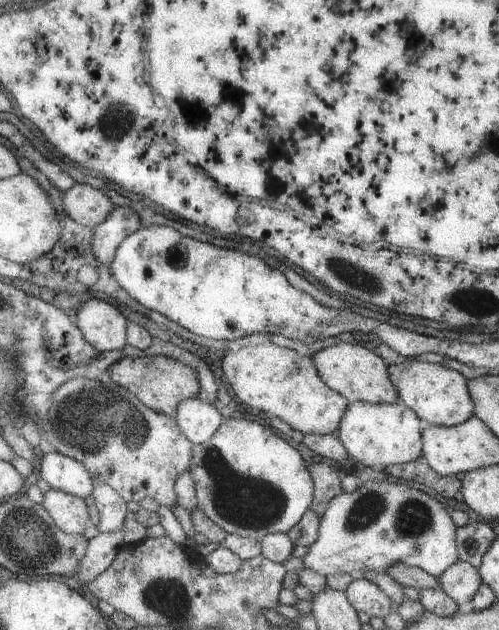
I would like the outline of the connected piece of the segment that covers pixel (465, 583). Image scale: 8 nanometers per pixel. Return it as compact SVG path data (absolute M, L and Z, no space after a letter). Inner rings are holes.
M456 561L438 577L441 589L460 608L468 608L470 599L482 584L478 570L464 561Z

